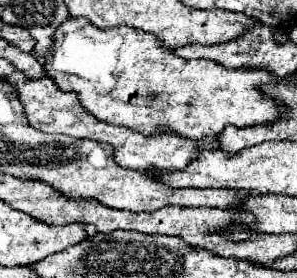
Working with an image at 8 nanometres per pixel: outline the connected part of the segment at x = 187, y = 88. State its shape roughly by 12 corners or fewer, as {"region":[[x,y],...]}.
{"region":[[57,27],[43,69],[99,121],[181,137],[271,123],[279,81],[151,33]]}

